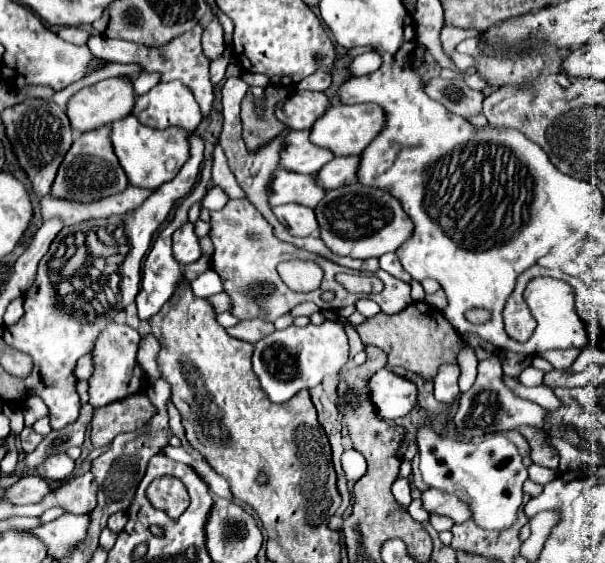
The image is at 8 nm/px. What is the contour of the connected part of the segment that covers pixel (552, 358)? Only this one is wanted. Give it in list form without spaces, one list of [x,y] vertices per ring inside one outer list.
[[[549,350],[549,352],[541,352],[541,358],[545,358],[547,362],[551,362],[555,368],[569,368],[575,358],[579,356],[579,350]]]

